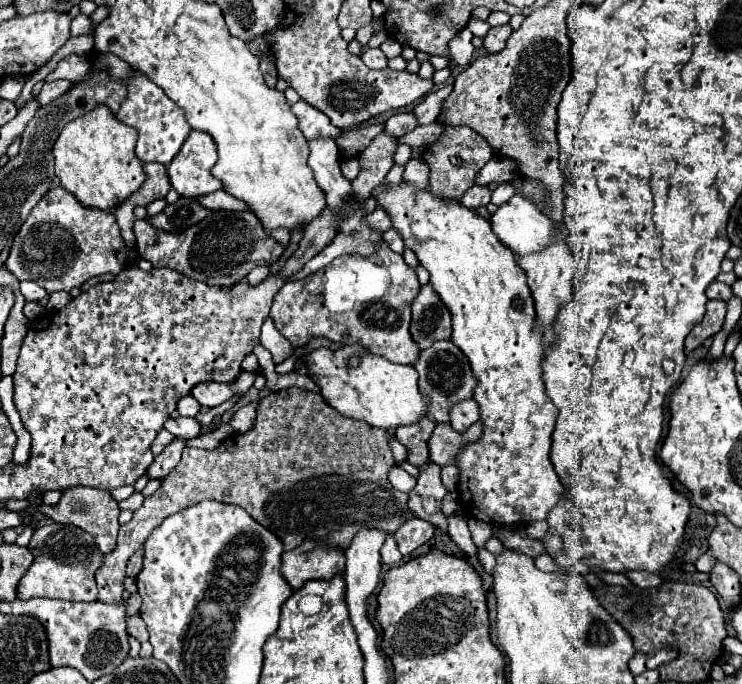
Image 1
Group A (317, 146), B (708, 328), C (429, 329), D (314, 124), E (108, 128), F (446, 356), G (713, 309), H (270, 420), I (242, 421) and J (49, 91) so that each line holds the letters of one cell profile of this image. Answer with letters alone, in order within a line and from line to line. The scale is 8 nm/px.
A
B G
C
D
E
F
H
I
J

